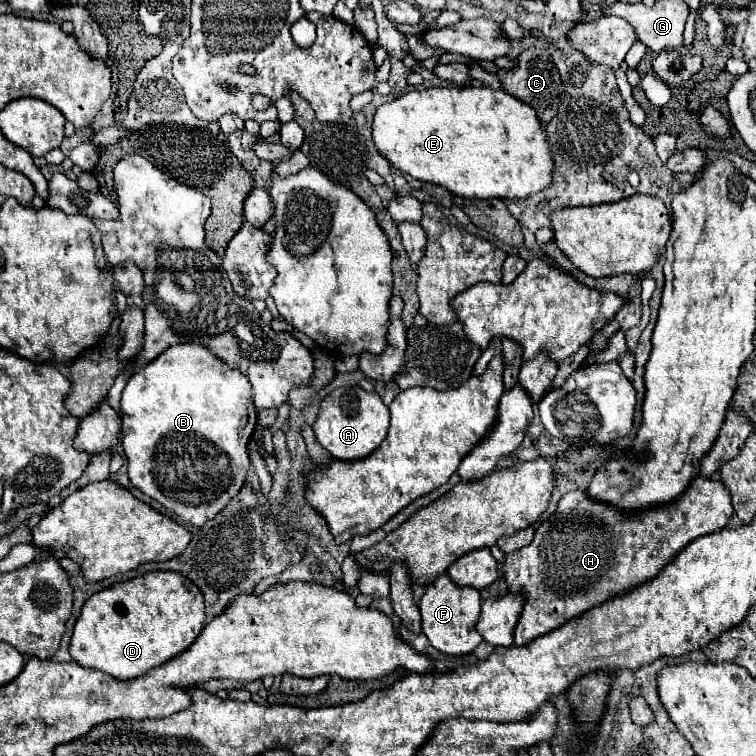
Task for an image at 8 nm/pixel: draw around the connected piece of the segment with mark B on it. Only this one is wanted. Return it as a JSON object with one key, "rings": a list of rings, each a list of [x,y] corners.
{"rings":[[[175,344],[127,380],[121,408],[121,442],[129,462],[129,478],[143,494],[195,526],[203,526],[239,494],[251,466],[247,446],[257,426],[253,390],[243,372],[229,368],[203,344]]]}

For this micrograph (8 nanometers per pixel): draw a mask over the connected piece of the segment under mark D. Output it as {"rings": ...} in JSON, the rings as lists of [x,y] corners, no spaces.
{"rings":[[[149,572],[149,574],[145,574],[145,576],[137,576],[137,578],[133,578],[133,580],[119,582],[119,584],[115,584],[115,586],[111,586],[111,588],[105,588],[105,590],[93,594],[93,596],[83,604],[81,616],[79,616],[79,620],[75,622],[75,628],[73,628],[73,636],[71,636],[71,644],[69,644],[69,654],[71,654],[71,658],[73,658],[77,664],[83,664],[85,668],[93,668],[93,670],[105,672],[105,674],[109,674],[109,676],[113,676],[113,678],[117,678],[117,680],[133,680],[133,678],[139,678],[139,676],[147,674],[151,668],[157,668],[157,666],[165,664],[167,660],[171,660],[173,656],[181,654],[183,650],[187,650],[187,648],[195,642],[195,638],[201,634],[203,626],[205,626],[205,604],[203,604],[203,596],[201,596],[199,588],[193,586],[189,578],[185,578],[185,576],[177,574],[177,572]]]}

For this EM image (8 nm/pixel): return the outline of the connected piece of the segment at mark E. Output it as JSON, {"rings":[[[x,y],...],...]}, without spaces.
{"rings":[[[425,88],[411,90],[375,112],[373,140],[377,150],[403,174],[431,182],[465,198],[527,198],[553,184],[553,152],[537,112],[497,88]]]}

